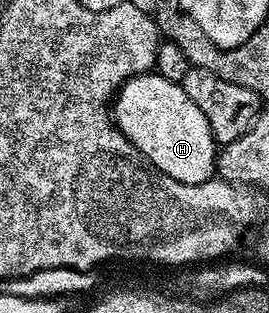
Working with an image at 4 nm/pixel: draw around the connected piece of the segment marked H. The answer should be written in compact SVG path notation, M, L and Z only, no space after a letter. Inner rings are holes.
M159 74L131 76L114 97L112 116L123 135L153 168L162 170L162 174L170 174L170 178L178 178L178 182L187 184L201 184L217 175L218 145L210 130L210 122L206 122L206 114L202 114L202 110L194 106L181 83L168 81Z

